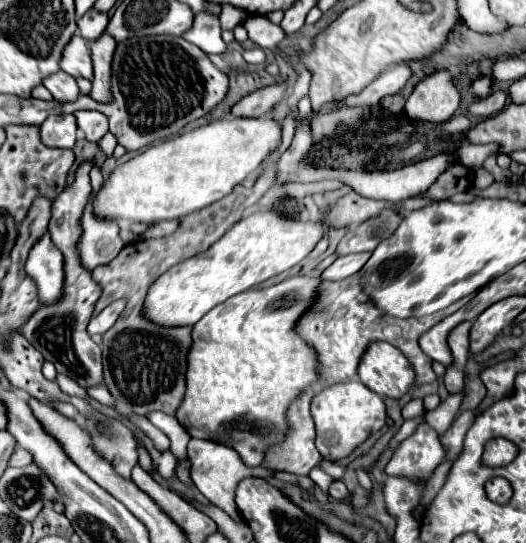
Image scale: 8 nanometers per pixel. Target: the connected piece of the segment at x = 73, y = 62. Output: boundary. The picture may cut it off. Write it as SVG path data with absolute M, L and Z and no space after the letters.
M76 34L68 42L68 46L64 48L64 54L62 54L62 60L60 60L60 70L70 74L72 78L92 80L90 52L88 52L88 46L86 46L86 40L80 34Z

